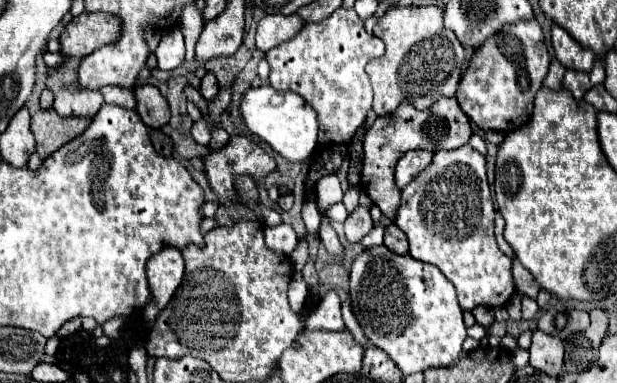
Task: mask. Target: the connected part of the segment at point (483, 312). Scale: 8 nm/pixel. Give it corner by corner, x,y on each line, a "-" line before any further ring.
478,306
472,310
472,313
476,322
485,328
490,327
495,322
494,312
491,308

